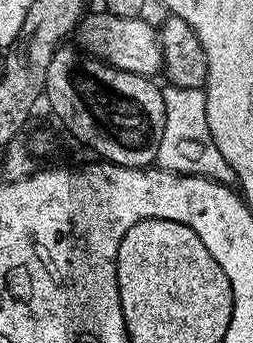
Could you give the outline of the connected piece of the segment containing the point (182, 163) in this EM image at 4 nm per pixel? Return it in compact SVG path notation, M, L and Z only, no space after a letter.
M175 88L163 91L166 108L166 124L162 128L162 144L158 144L155 165L161 170L172 170L175 174L196 174L209 178L223 186L236 182L236 173L218 152L214 136L210 136L210 124L206 124L206 96L203 92L185 92Z

